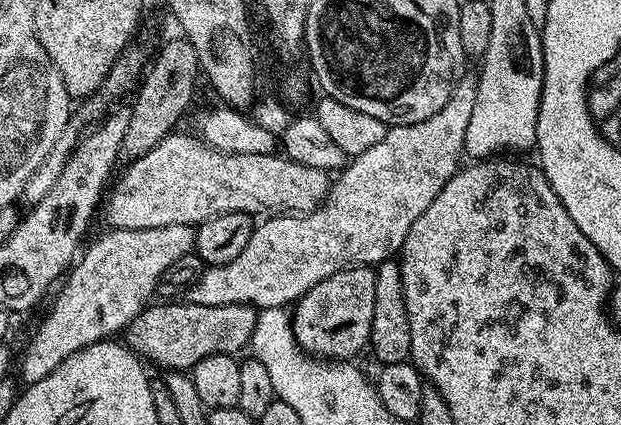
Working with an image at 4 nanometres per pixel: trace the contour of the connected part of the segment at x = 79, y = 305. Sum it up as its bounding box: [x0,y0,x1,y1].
[19,225,196,384]

